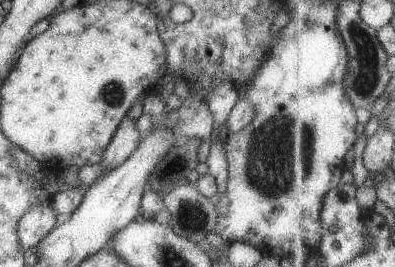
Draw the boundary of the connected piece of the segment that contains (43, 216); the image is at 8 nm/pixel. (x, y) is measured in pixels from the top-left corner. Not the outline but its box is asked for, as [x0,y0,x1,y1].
[18,201,57,251]

